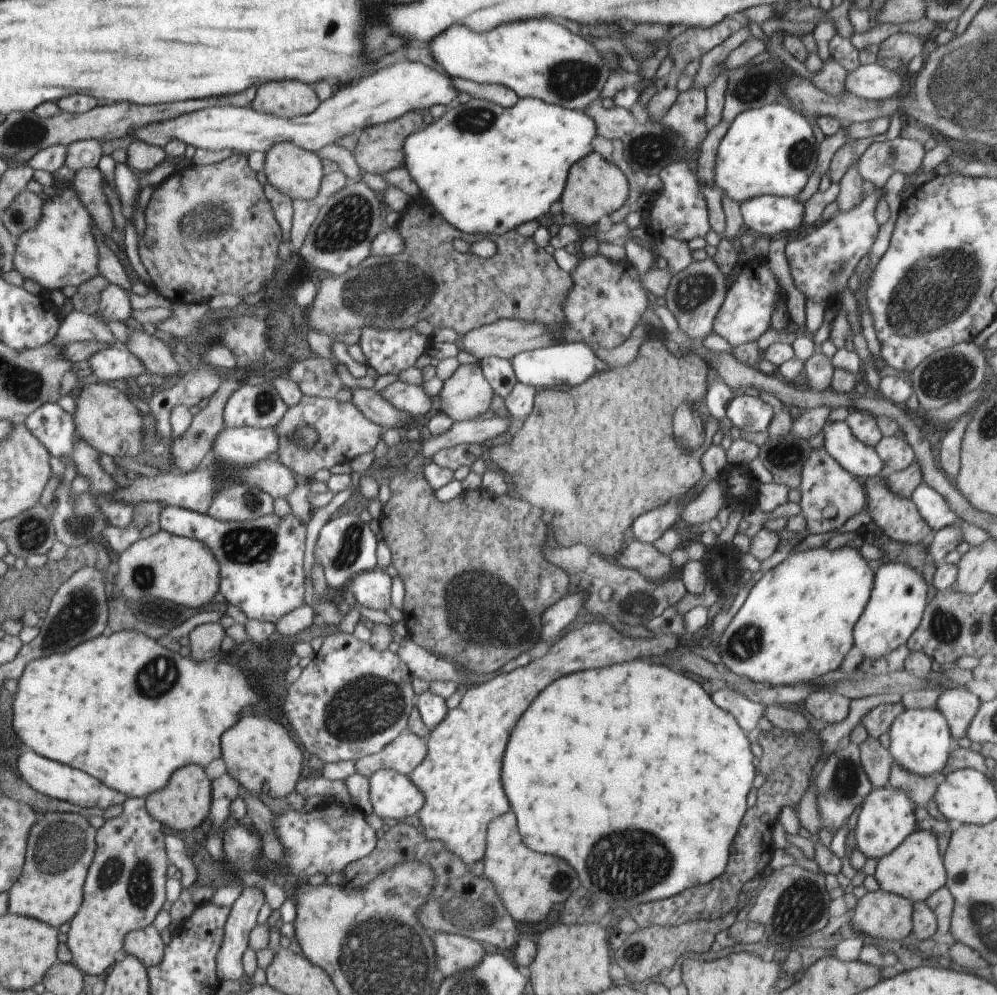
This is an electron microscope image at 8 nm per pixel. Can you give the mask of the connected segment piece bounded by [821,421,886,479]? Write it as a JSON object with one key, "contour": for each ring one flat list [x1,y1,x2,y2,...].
{"contour":[[845,421,824,425,823,448,834,460,856,478,872,478,886,470,875,447,864,444,854,436]]}

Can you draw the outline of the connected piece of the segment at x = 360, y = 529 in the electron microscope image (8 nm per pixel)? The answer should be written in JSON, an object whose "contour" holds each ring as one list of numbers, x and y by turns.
{"contour":[[340,513,332,516,322,526,314,548,315,562,324,569,329,586,335,589,346,589,356,574,376,567,378,541,369,523,362,521,359,516]]}

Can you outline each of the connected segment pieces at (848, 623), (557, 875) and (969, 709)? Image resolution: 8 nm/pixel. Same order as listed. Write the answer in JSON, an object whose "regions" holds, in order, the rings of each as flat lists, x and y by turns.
{"regions":[[[825,545,788,555,776,567,763,573,737,614,714,640,721,666,728,667,741,678,773,687,814,682,834,672,852,653,854,627,868,604,874,579,875,565,866,561,860,551,850,545,835,550]],[[511,810,490,821,483,857,483,874,491,880,502,904,516,921,536,924,544,920,556,904,562,904,580,886,576,872,564,860,558,860,556,856,536,854,522,842,517,818]],[[964,686,948,689,937,700,937,709,946,717,950,734,956,740,966,736,980,705,980,699]]]}

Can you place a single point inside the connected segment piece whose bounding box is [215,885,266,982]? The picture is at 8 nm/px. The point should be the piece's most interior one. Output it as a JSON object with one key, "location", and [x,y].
{"location":[242,919]}

